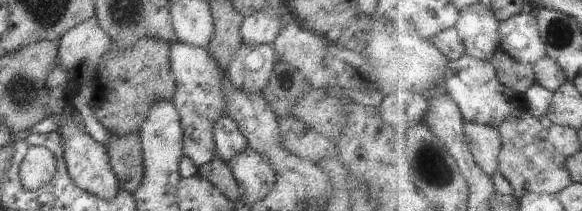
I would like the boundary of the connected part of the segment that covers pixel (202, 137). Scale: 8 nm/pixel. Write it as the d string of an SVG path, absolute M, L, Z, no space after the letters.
M180 40L176 44L169 45L169 48L171 74L175 80L172 101L178 111L184 134L183 155L188 156L197 167L201 167L219 158L214 140L214 127L228 110L222 92L224 75L215 60L203 48L184 44Z

